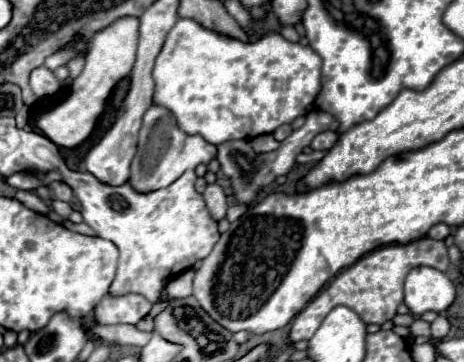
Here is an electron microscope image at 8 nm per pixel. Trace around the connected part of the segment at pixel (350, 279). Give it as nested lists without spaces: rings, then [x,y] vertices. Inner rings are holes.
[[[420,238],[410,244],[392,244],[392,246],[382,246],[378,250],[372,250],[370,254],[362,256],[358,262],[342,270],[326,288],[324,292],[320,290],[310,304],[296,314],[292,320],[292,330],[290,330],[290,340],[308,340],[316,332],[316,328],[322,324],[324,316],[334,308],[334,306],[348,306],[360,314],[360,318],[366,324],[384,324],[386,320],[392,320],[396,316],[396,308],[402,304],[402,286],[406,274],[416,268],[416,266],[432,266],[440,272],[448,270],[448,248],[440,240],[432,238]]]

